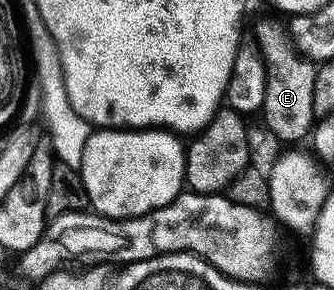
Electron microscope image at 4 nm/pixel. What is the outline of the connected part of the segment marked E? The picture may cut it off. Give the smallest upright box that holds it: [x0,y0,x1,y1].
[253,20,317,140]

